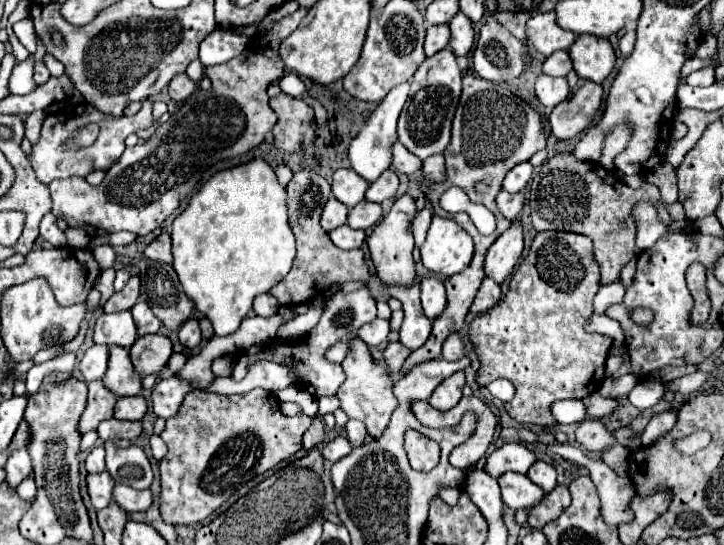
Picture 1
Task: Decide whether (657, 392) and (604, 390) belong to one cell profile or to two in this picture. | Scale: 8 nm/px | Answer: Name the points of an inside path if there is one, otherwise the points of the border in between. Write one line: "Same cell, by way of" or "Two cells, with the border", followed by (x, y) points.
Two cells, with the border (627, 397), (629, 393), (637, 386), (637, 384), (639, 384), (642, 381), (642, 379)

